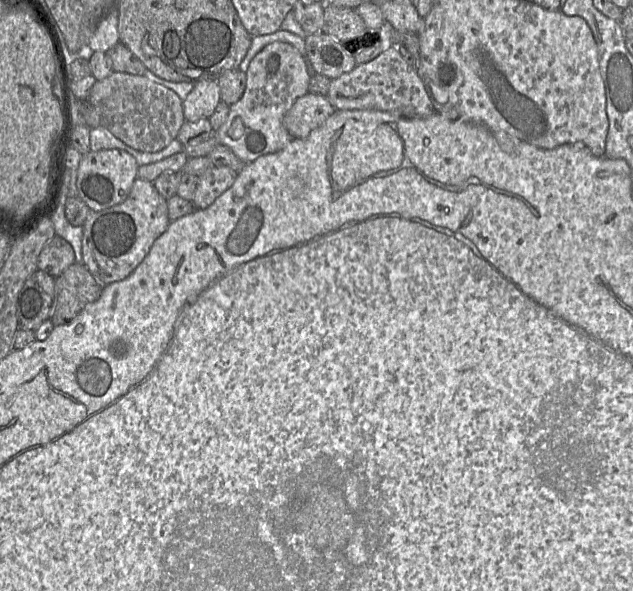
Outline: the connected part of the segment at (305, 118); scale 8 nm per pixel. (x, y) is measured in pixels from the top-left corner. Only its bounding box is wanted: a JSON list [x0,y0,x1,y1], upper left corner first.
[283,92,336,139]

